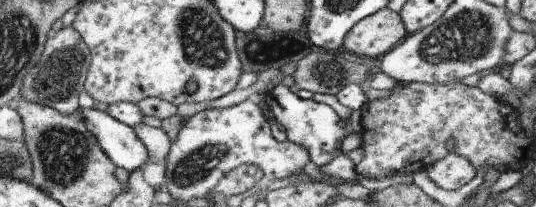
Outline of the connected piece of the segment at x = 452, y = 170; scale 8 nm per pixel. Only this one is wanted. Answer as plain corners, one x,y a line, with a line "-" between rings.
455,153
428,168
429,176
444,189
459,190
475,178
472,162

